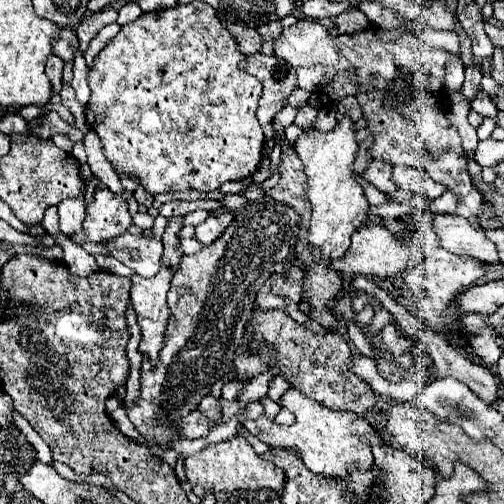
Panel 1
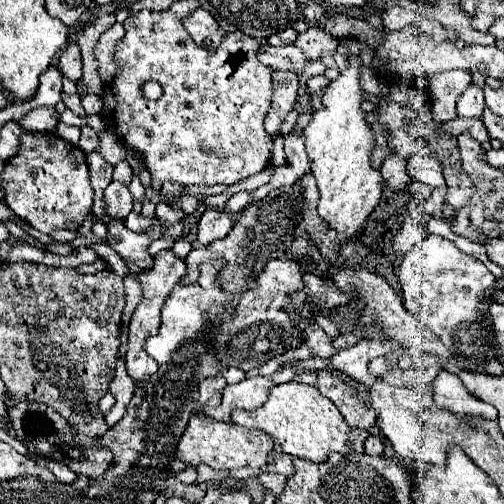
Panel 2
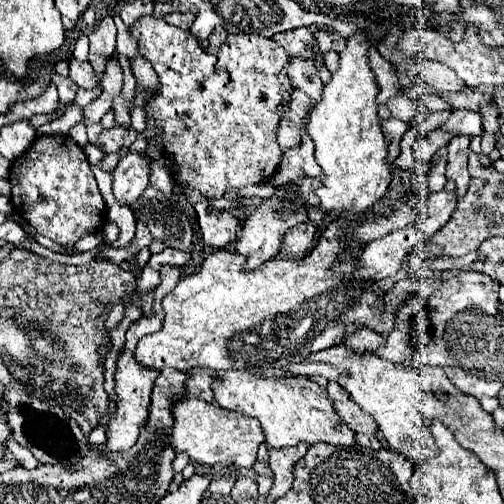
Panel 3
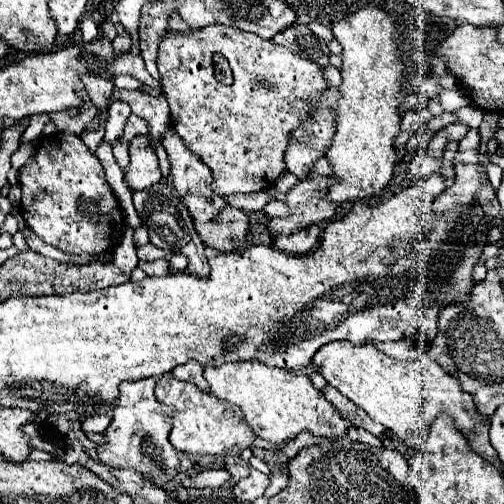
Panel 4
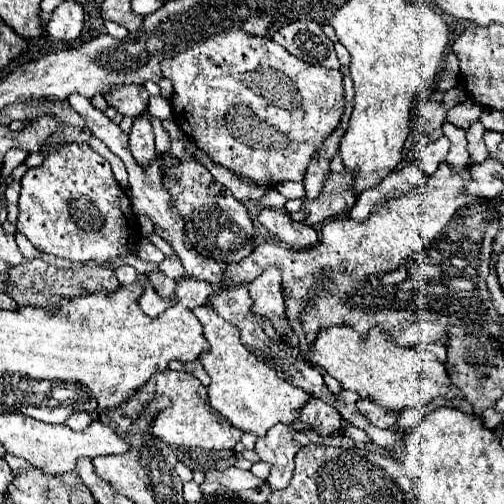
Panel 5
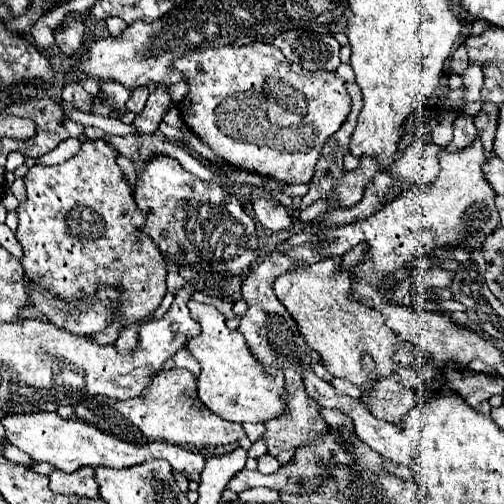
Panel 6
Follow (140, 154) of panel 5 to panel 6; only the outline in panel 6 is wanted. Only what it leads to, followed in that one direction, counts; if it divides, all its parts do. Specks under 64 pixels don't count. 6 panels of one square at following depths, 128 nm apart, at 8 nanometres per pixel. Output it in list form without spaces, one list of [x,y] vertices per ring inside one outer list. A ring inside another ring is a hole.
[[[160,86],[154,94],[150,94],[144,110],[136,116],[134,120],[134,128],[136,128],[136,136],[148,136],[148,134],[156,134],[158,124],[162,122],[166,108],[172,104],[170,96],[166,92],[166,86]]]

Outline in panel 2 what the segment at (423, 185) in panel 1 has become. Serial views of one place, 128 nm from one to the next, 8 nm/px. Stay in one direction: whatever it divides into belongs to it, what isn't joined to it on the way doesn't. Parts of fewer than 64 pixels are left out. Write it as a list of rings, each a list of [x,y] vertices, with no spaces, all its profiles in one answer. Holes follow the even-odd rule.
[[[420,156],[410,158],[408,160],[408,174],[410,174],[410,178],[422,180],[430,188],[442,188],[442,186],[446,186],[444,178],[442,178],[440,162],[434,160],[434,158],[420,158]]]

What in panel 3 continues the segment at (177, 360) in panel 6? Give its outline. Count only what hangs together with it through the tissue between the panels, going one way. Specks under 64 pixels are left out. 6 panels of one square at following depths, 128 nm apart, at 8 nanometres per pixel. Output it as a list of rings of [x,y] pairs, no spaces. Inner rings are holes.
[[[188,370],[188,392],[206,400],[206,402],[214,402],[214,392],[212,392],[212,382],[218,378],[220,372],[212,372],[212,370]]]

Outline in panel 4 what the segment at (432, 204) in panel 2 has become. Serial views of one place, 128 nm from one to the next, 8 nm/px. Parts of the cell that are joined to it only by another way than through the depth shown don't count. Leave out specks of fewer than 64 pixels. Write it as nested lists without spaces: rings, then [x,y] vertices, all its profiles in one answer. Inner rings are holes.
[[[456,164],[454,166],[454,172],[456,172],[456,180],[450,188],[446,188],[444,194],[440,194],[436,200],[434,200],[434,206],[432,210],[436,214],[444,214],[446,210],[454,208],[454,206],[462,206],[462,204],[470,204],[472,198],[474,198],[474,192],[480,188],[480,174],[484,174],[484,168],[480,164],[476,166],[462,166],[462,164]]]

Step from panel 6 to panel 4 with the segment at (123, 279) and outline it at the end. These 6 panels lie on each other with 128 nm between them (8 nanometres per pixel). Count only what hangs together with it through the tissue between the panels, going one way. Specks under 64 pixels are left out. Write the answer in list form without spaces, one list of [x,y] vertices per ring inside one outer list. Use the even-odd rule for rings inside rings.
[[[50,134],[44,136],[36,154],[18,170],[22,200],[20,200],[20,214],[26,224],[50,246],[60,248],[62,252],[70,254],[100,254],[110,252],[116,246],[114,238],[120,238],[124,230],[124,216],[118,208],[118,200],[112,194],[100,160],[86,148],[86,144],[76,134]]]

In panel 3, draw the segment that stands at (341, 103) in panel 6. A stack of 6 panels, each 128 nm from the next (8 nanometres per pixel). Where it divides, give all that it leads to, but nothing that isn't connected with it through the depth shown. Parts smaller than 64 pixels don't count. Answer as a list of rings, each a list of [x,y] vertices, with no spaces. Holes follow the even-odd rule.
[[[142,16],[130,26],[130,34],[138,42],[138,56],[148,58],[160,80],[158,94],[144,106],[146,130],[142,132],[142,138],[146,142],[158,140],[162,144],[164,156],[170,156],[172,168],[180,174],[174,178],[186,182],[206,198],[222,198],[222,194],[230,188],[270,180],[282,158],[282,150],[276,142],[276,126],[290,102],[292,88],[292,82],[284,74],[284,64],[290,60],[288,52],[272,38],[256,34],[230,34],[220,46],[216,64],[212,66],[212,54],[200,50],[190,32],[180,30],[162,18]]]

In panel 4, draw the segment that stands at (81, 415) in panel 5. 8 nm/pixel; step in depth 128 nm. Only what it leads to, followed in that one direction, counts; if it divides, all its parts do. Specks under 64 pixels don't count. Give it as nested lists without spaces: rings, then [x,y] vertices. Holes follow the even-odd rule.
[[[98,414],[92,418],[82,418],[82,428],[84,432],[104,432],[110,424],[110,418],[106,414]]]

